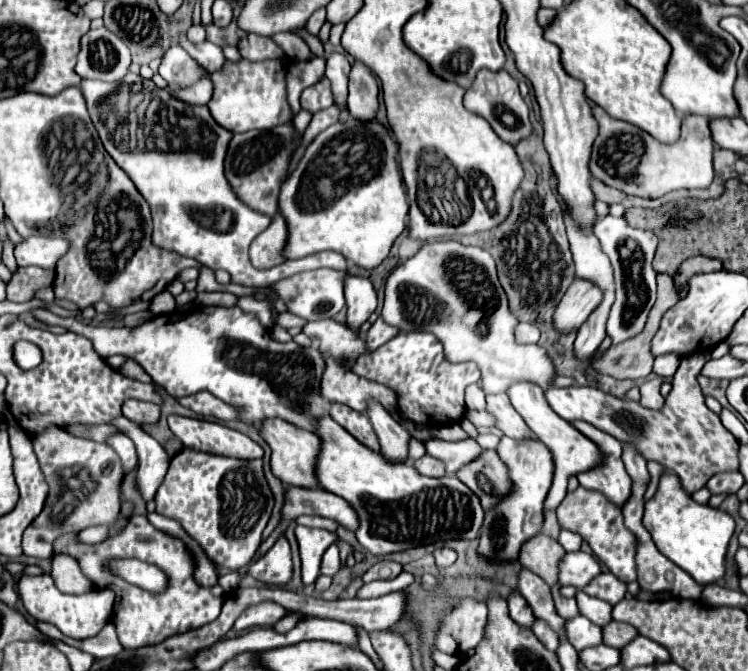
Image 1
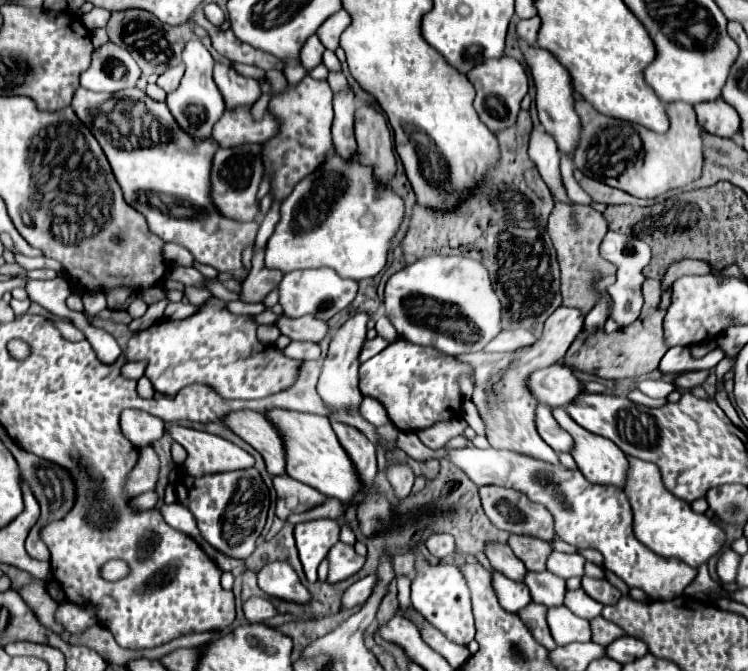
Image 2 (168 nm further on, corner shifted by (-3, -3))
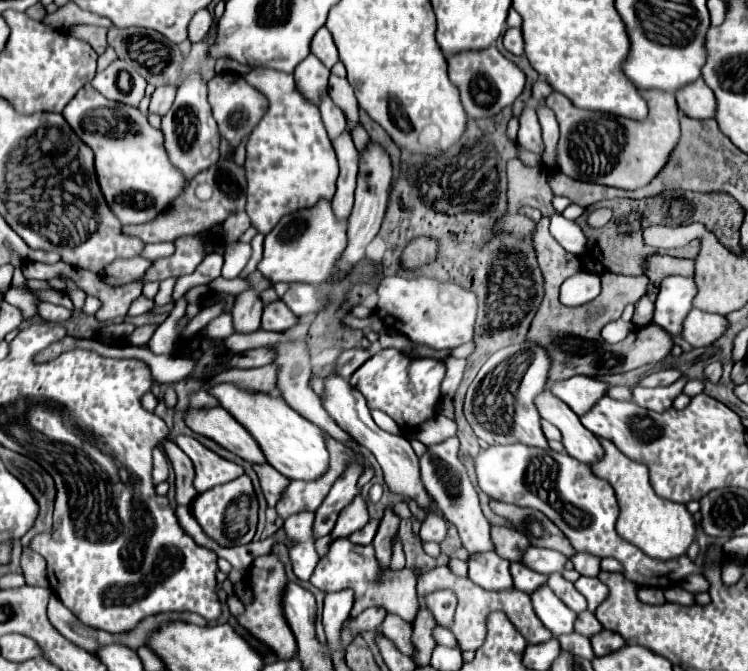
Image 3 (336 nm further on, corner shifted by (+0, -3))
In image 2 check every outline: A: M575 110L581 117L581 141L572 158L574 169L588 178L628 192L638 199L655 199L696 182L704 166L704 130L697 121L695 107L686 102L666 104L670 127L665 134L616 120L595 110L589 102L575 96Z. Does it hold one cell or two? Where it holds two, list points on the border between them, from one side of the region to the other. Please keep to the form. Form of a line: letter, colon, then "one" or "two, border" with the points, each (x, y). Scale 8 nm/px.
A: one

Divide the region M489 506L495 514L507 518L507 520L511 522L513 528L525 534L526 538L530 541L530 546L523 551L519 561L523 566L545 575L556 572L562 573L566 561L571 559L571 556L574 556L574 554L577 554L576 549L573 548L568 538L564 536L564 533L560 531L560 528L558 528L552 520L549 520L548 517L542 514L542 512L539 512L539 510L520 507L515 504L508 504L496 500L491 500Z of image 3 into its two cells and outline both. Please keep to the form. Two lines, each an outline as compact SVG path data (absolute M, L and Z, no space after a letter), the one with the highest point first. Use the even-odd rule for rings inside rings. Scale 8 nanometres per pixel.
M491 500L489 506L495 514L507 518L514 529L525 534L530 545L555 550L555 552L560 552L569 559L577 554L576 549L560 531L560 528L539 510L496 500Z
M530 545L523 551L519 562L535 572L549 575L556 572L562 573L568 559L555 550Z

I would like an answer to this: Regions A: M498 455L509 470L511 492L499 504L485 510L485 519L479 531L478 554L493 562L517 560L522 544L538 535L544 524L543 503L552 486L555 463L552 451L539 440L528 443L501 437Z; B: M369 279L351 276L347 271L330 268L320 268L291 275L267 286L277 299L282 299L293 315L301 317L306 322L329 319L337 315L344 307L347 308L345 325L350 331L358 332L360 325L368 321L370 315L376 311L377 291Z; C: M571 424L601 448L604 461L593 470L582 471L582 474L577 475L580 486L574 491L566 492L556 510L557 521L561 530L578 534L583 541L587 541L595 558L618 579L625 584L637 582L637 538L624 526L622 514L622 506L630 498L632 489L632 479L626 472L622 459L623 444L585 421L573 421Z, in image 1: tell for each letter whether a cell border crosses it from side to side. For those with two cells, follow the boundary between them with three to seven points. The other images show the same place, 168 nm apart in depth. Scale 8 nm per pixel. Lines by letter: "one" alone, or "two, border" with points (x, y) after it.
A: one
B: two, border (347, 274), (343, 287), (345, 306)
C: two, border (580, 486), (599, 490), (610, 501), (621, 506)

